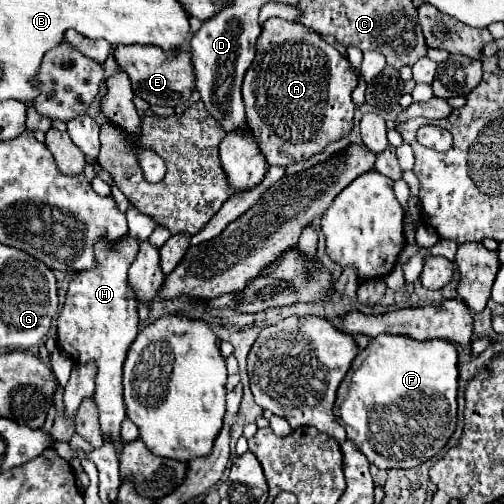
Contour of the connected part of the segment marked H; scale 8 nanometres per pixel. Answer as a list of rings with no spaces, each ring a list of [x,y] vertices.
[[[124,235],[124,241],[120,241],[120,249],[116,249],[116,241],[98,241],[96,269],[80,271],[70,281],[62,313],[58,315],[58,347],[76,363],[86,365],[92,361],[98,367],[94,401],[98,405],[100,429],[104,441],[110,441],[114,445],[118,457],[124,447],[120,427],[126,419],[126,403],[122,397],[122,365],[124,353],[138,333],[138,301],[136,297],[132,297],[132,293],[128,293],[126,287],[126,273],[136,253],[138,243],[128,235]]]

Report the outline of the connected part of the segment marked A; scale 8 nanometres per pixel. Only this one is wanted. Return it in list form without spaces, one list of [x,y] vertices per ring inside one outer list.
[[[268,19],[262,27],[262,35],[258,37],[254,63],[244,75],[242,83],[246,119],[268,165],[292,165],[304,161],[322,151],[328,143],[350,133],[352,115],[356,109],[352,91],[356,89],[356,85],[358,77],[350,69],[348,59],[342,57],[322,37],[318,37],[318,33],[312,33],[302,25],[286,19]]]

